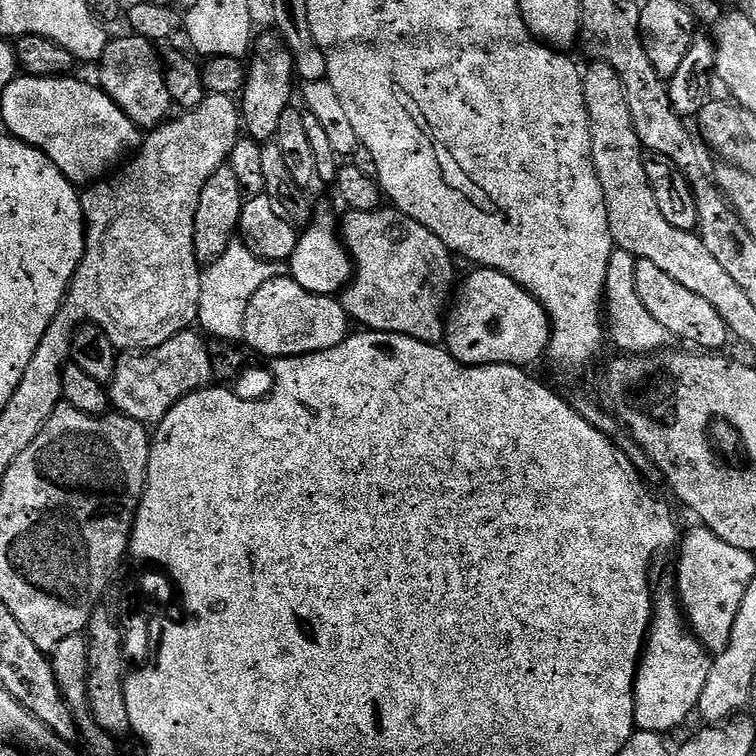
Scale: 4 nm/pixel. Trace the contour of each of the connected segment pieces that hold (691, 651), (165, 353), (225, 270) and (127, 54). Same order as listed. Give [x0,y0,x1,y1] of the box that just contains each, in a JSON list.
[[634,592,713,734],[110,330,213,426],[199,242,281,341],[98,34,173,130]]

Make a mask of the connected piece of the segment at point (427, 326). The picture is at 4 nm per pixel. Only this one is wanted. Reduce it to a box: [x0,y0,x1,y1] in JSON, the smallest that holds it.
[338,206,457,345]

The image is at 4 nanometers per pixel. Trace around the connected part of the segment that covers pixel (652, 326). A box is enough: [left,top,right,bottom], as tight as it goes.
[603,251,674,354]

